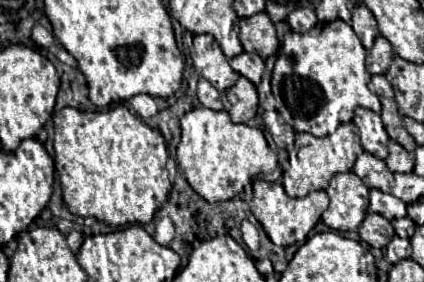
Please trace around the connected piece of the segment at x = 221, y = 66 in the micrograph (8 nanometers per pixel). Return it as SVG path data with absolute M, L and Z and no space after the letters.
M211 34L195 36L193 46L195 46L195 56L193 56L195 70L203 78L207 78L219 92L231 88L237 82L239 74L233 72L233 68L229 66L227 58L223 56L219 44Z

